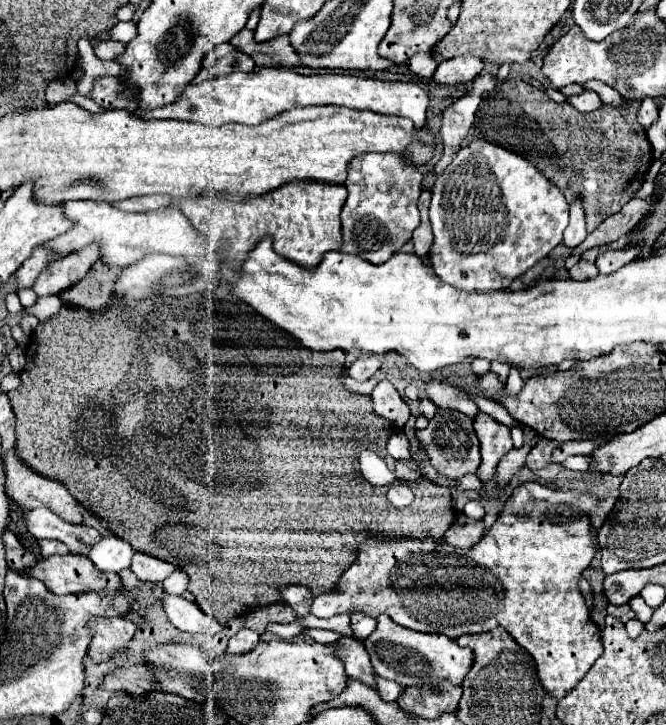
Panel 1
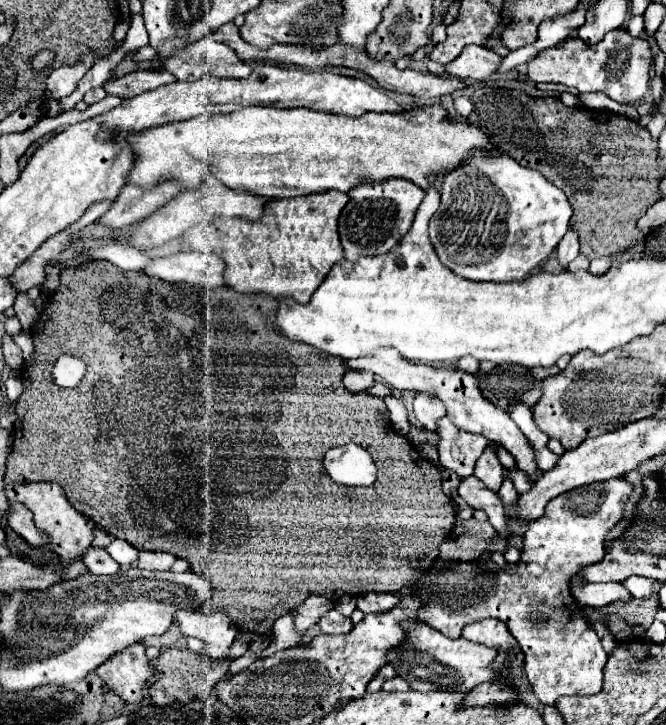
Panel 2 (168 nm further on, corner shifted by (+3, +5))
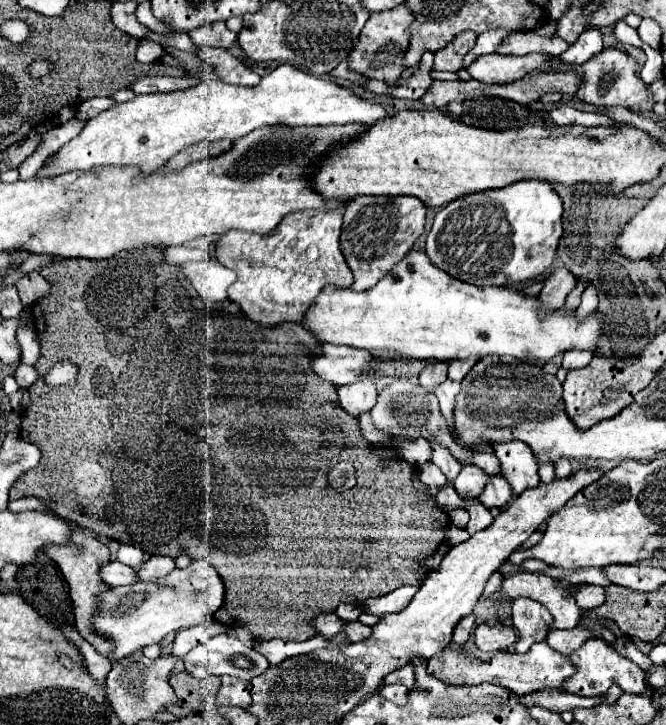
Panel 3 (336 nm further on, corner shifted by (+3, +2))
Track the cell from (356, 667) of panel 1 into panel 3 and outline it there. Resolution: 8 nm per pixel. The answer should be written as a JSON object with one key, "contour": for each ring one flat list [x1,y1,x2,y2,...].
{"contour":[[406,665,406,667,402,667,402,669,392,671,390,675,384,677,384,683,386,683,386,685,388,685,388,683,402,683,402,685,408,687,408,691,412,691,412,689,416,687,416,679,414,679,414,669,412,669,412,665]]}

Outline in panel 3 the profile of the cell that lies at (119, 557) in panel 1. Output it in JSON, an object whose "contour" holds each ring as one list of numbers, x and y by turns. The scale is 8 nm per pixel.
{"contour":[[122,545,118,549,118,561,132,567,132,569,138,569,142,565,142,561,144,561,144,551,134,547,134,545]]}

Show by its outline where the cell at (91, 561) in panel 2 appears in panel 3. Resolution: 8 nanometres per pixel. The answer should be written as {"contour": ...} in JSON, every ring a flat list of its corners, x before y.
{"contour":[[118,561,108,563,108,567,104,567,104,571,100,573,100,577,110,585,110,587,120,587,120,585,134,585,138,583,138,575,132,567,122,565]]}

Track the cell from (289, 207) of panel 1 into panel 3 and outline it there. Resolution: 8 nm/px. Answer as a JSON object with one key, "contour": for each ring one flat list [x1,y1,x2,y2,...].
{"contour":[[344,207,336,211,296,211,270,235,248,231,228,231,216,247,216,259,224,267,236,271,238,279,228,289,230,301,238,303,244,315,260,327,276,327,280,323,302,323,306,311,326,285,350,287,352,271,340,251]]}

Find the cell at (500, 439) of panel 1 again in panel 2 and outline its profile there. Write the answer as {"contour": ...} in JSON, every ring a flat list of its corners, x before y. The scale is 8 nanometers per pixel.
{"contour":[[488,442,488,446,486,446,484,454,478,458,476,470,474,470,474,476,478,480,482,480,494,492,498,492,498,488,502,484,502,464,498,460,498,448,500,448,500,444]]}

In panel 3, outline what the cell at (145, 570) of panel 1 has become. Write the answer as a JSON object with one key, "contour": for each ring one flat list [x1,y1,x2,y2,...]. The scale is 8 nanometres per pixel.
{"contour":[[154,555,154,557,150,557,146,563,142,563,142,567,138,569,138,577,140,577,140,581,162,579,162,577,166,577,174,567,176,567,176,565,174,565,174,559,172,559,172,557]]}

